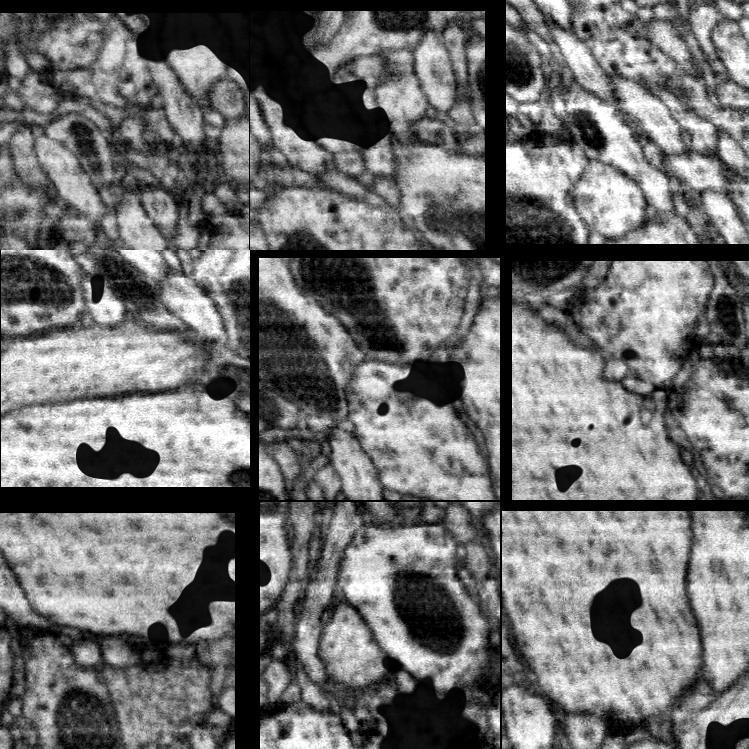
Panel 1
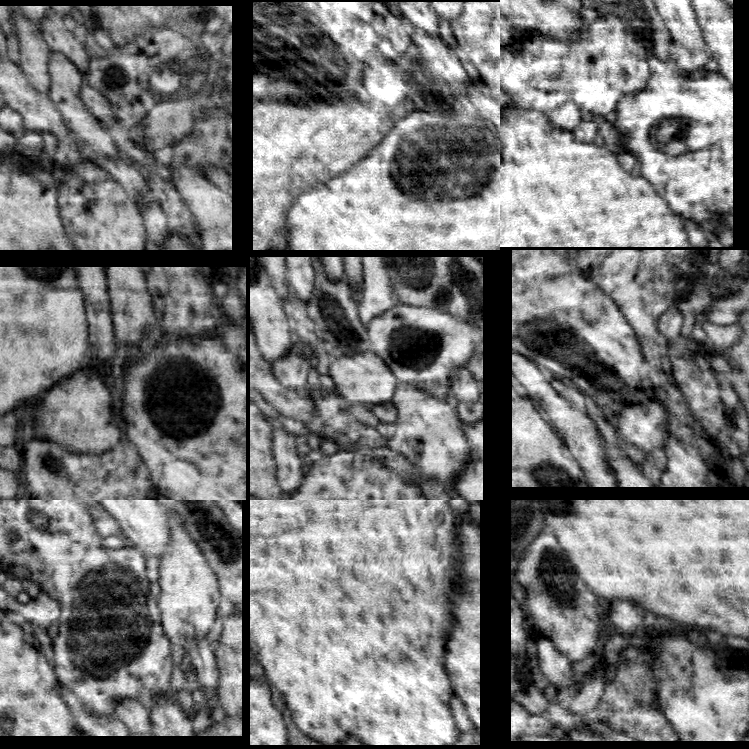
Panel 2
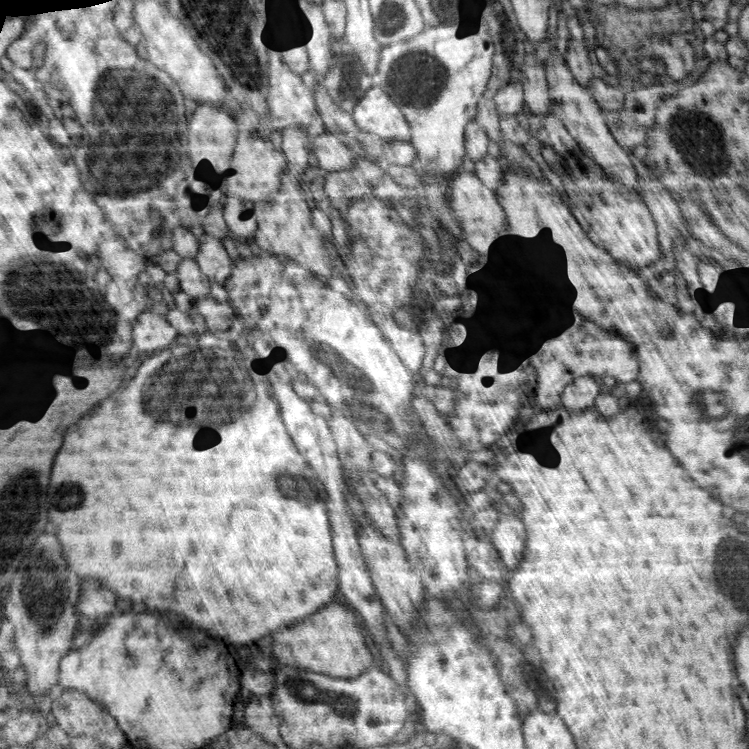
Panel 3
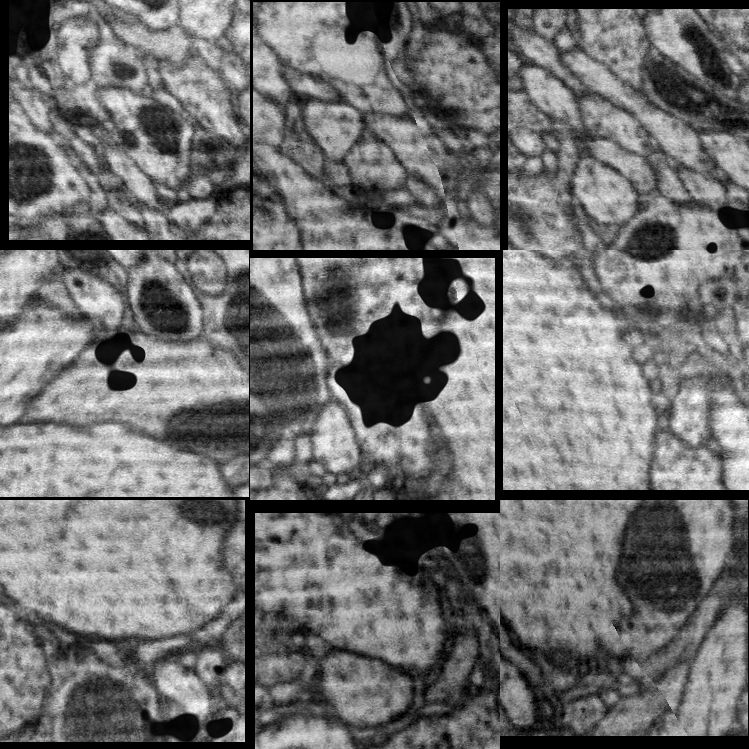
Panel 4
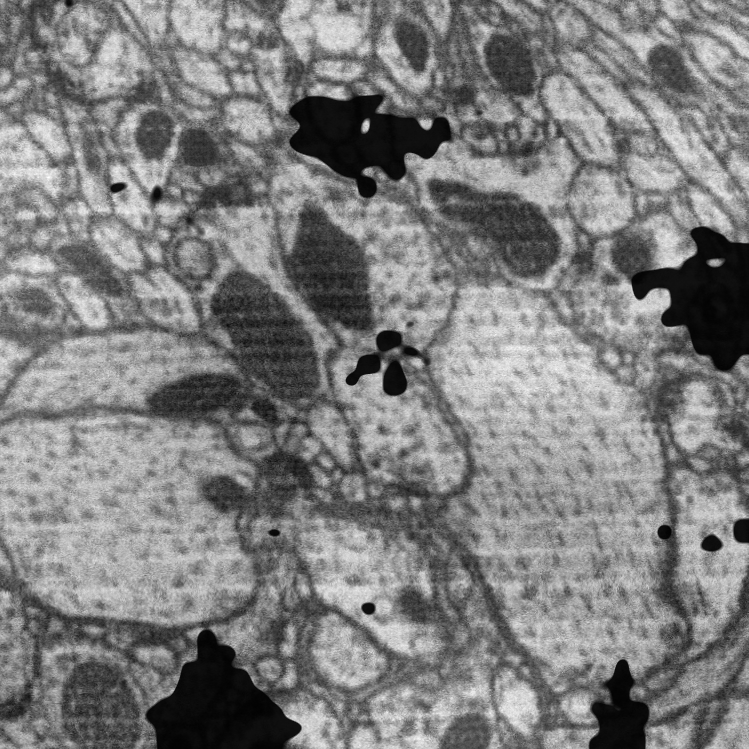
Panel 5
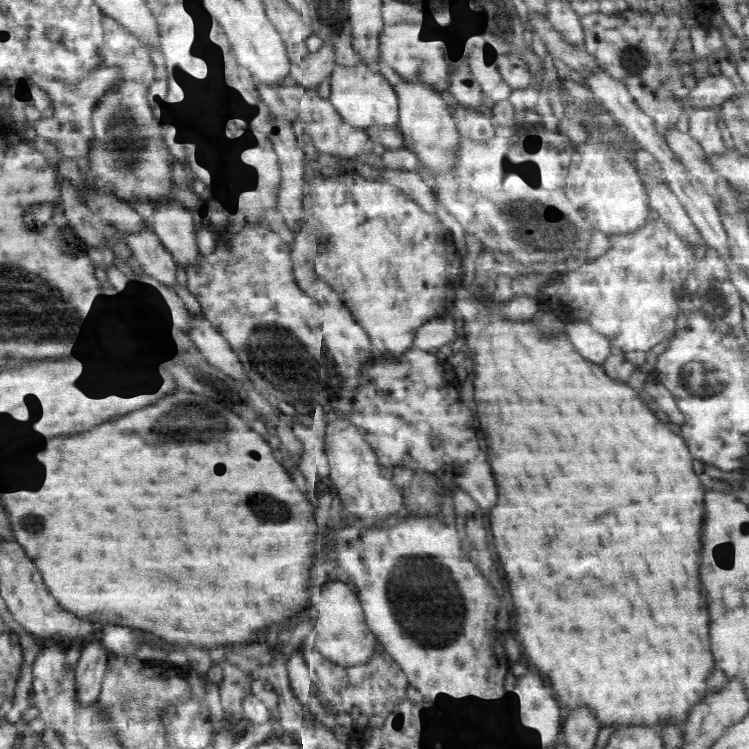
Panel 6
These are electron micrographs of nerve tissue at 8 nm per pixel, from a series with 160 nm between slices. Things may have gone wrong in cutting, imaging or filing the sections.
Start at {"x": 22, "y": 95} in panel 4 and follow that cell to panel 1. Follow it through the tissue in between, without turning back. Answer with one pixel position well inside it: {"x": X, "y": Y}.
{"x": 76, "y": 189}

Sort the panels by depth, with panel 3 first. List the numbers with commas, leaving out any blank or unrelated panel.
3, 2, 6, 1, 5, 4

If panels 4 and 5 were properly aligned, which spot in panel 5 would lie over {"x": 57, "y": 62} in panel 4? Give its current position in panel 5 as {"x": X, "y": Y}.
{"x": 56, "y": 51}

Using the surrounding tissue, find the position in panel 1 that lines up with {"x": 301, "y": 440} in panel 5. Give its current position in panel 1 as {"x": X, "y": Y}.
{"x": 310, "y": 448}

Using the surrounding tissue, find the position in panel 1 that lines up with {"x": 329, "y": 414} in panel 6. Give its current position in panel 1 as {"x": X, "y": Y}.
{"x": 338, "y": 435}

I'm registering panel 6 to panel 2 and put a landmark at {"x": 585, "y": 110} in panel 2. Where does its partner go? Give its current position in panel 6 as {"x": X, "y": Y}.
{"x": 609, "y": 349}

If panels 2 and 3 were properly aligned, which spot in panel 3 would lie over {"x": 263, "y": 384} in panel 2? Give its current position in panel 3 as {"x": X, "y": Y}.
{"x": 275, "y": 126}

